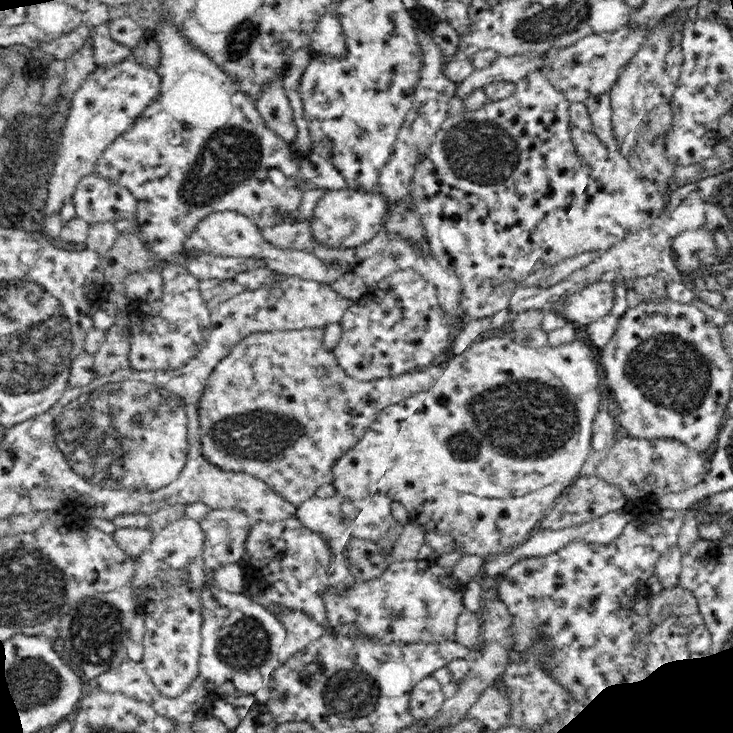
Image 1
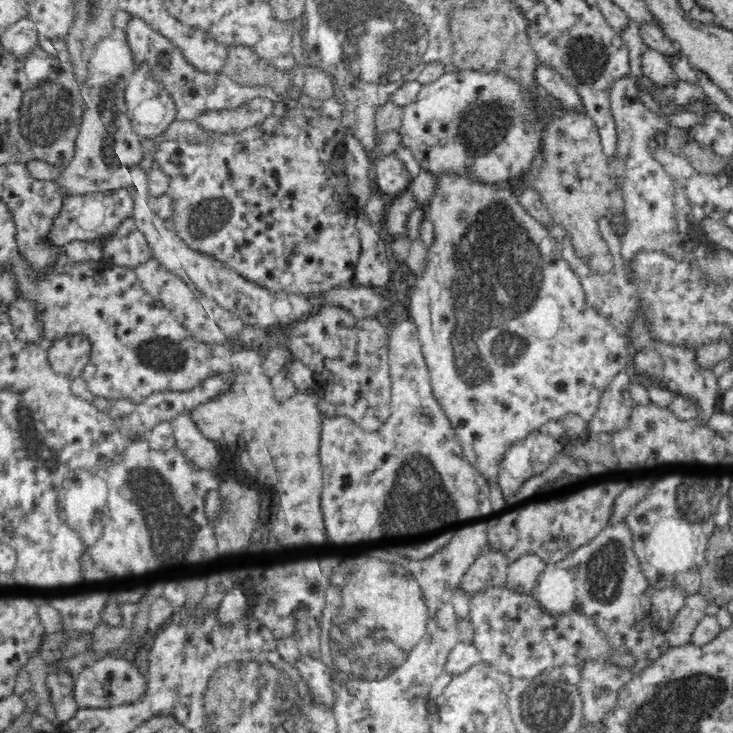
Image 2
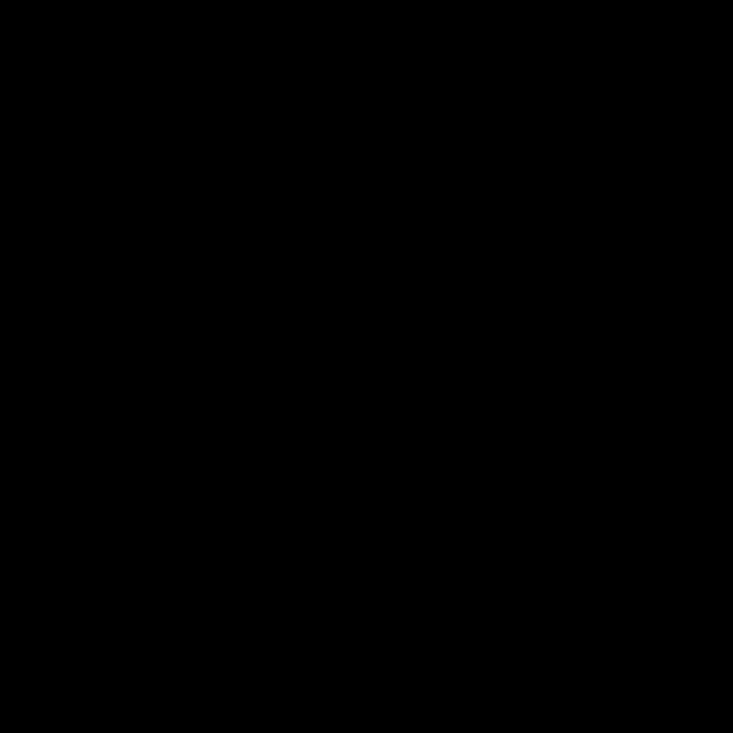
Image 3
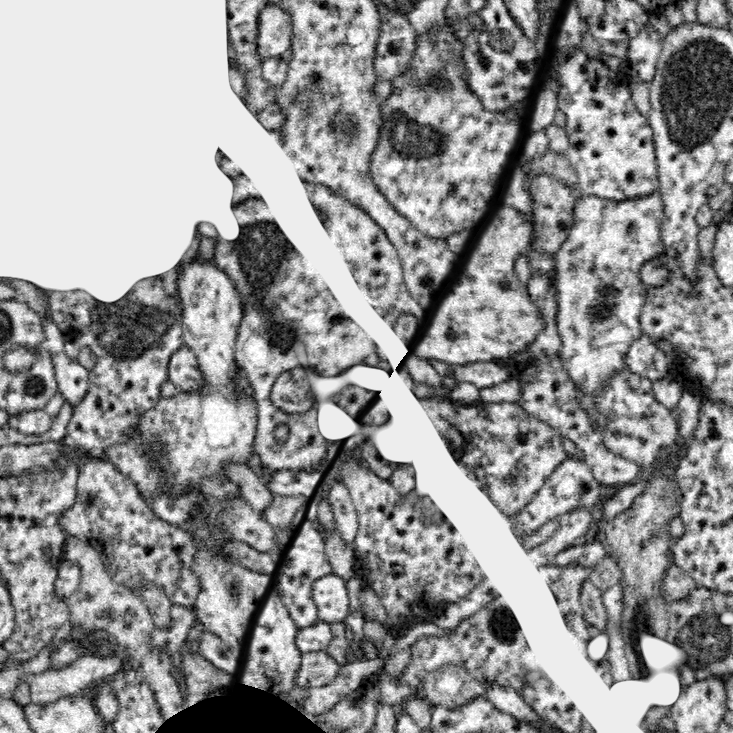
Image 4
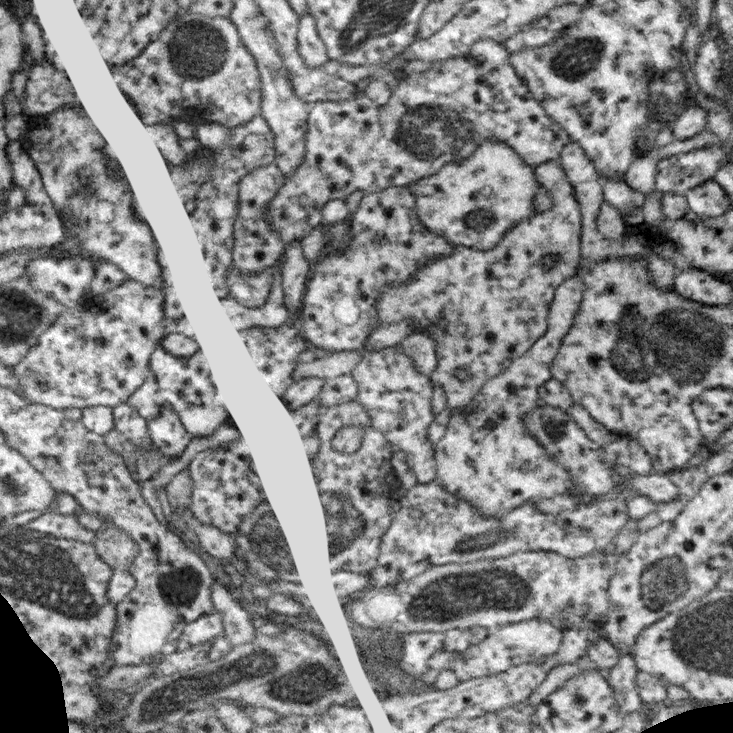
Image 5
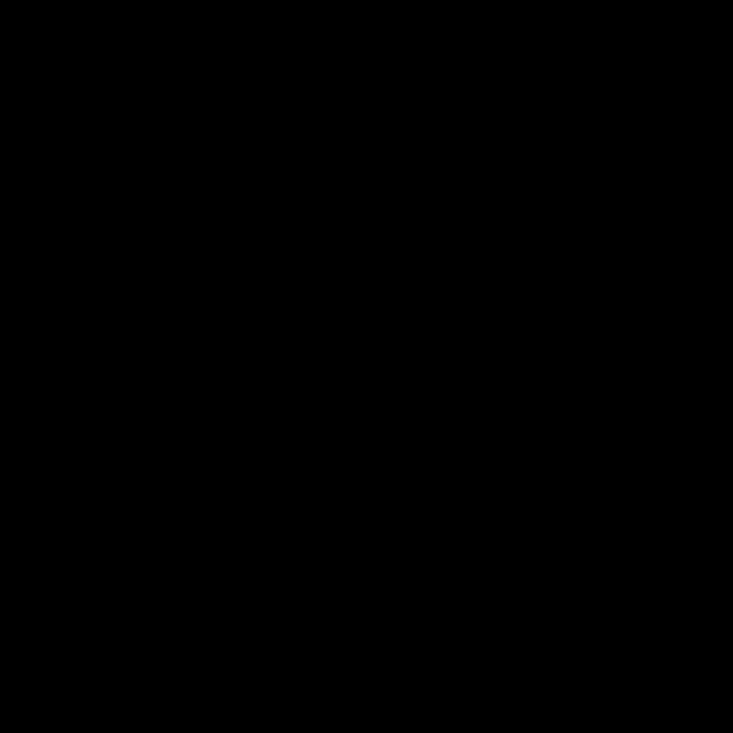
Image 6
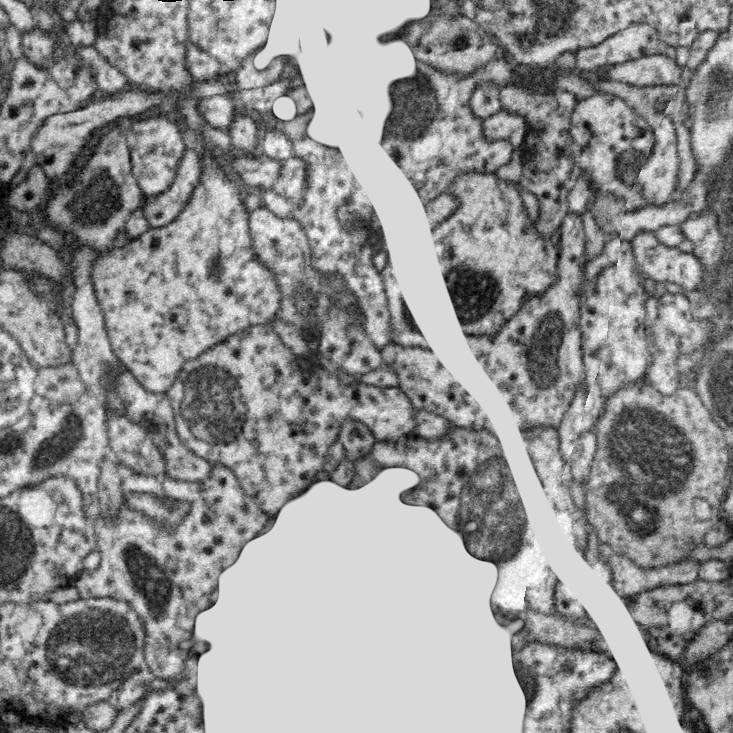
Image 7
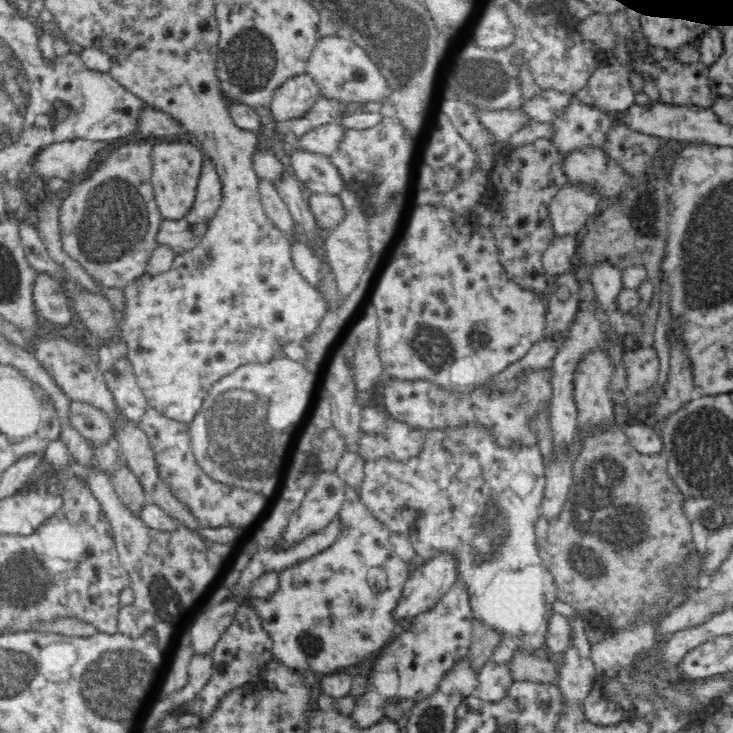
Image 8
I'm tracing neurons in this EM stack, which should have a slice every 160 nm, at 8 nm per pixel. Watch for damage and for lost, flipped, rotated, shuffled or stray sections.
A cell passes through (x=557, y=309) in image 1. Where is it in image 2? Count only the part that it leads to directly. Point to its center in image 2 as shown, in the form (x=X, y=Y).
(x=391, y=178)

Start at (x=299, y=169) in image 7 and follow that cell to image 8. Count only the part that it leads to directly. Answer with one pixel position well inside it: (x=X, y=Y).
(x=346, y=246)

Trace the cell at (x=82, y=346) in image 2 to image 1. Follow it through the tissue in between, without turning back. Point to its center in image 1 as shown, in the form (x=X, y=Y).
(x=328, y=37)

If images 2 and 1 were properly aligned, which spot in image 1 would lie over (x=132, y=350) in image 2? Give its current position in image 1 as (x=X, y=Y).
(x=356, y=105)

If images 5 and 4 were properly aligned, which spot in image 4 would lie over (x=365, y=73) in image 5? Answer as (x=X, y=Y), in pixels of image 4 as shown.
(x=56, y=373)

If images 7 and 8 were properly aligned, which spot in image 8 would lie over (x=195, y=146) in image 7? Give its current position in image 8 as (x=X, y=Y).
(x=224, y=175)

